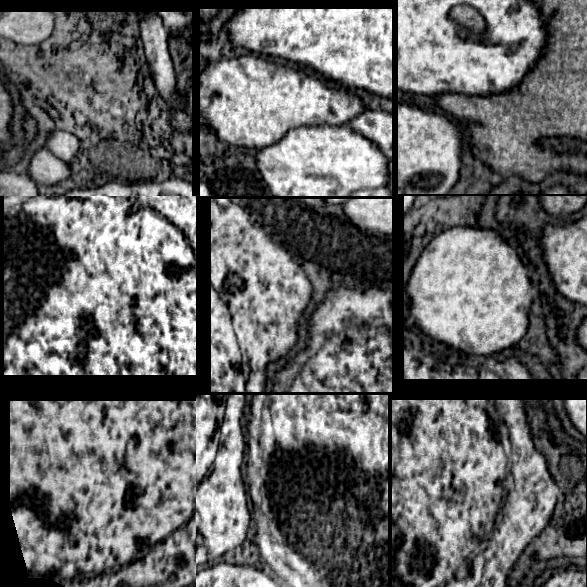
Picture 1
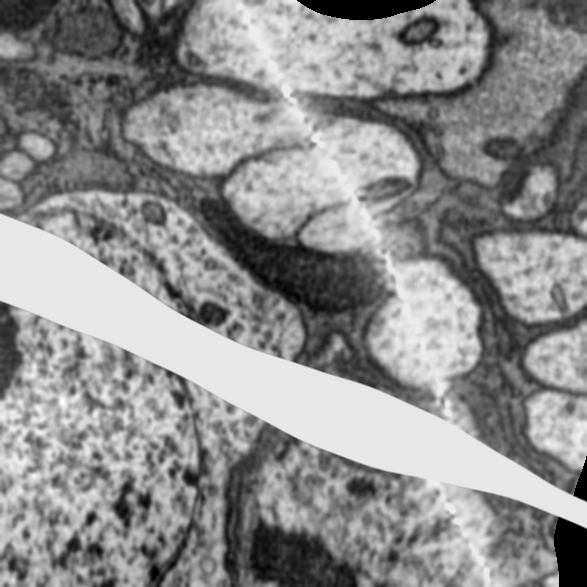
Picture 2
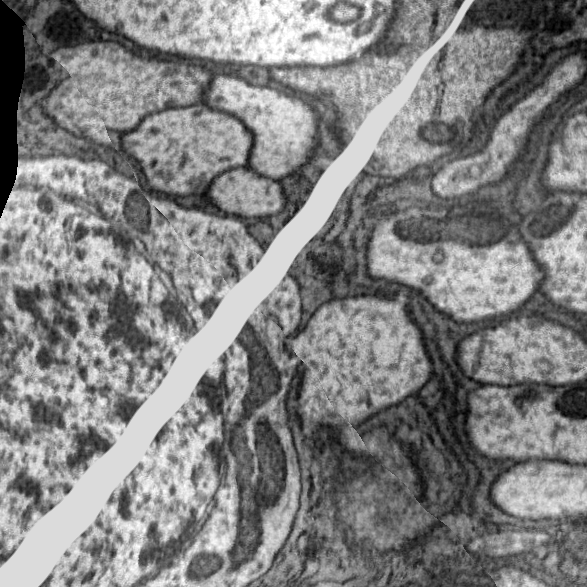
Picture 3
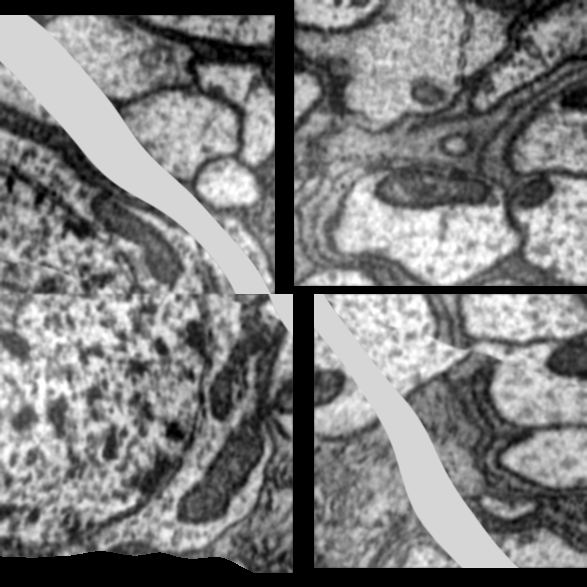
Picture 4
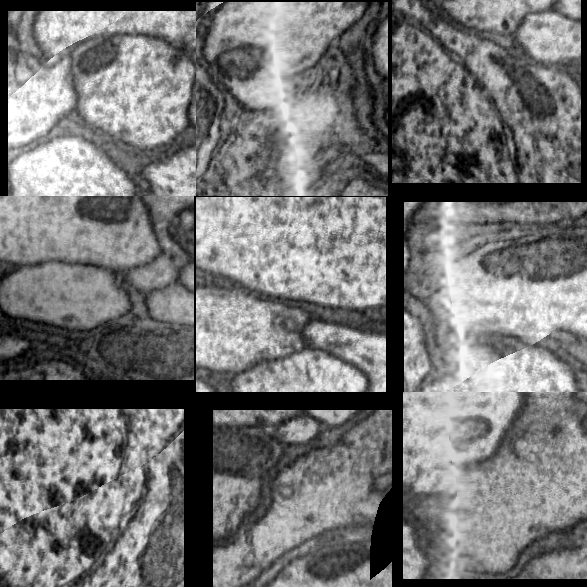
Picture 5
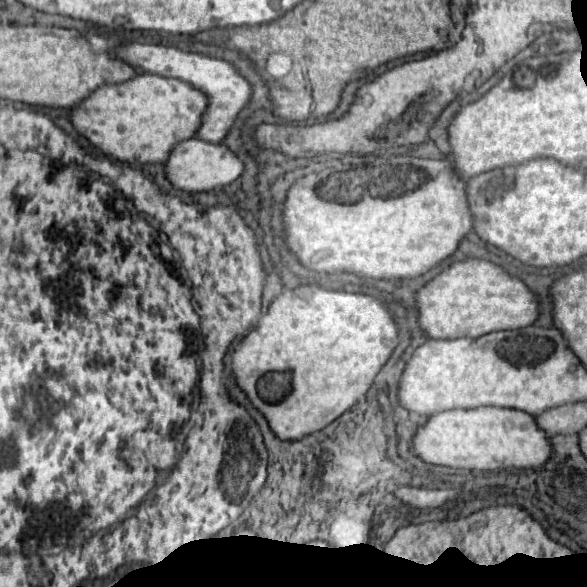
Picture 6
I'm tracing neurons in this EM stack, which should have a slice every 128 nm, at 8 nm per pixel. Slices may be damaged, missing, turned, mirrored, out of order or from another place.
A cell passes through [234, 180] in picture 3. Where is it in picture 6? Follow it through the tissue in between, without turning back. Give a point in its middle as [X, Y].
[195, 166]

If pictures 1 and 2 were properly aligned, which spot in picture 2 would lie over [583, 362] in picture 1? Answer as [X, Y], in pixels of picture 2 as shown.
[554, 385]

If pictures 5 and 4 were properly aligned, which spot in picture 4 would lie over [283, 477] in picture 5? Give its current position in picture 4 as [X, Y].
[511, 17]

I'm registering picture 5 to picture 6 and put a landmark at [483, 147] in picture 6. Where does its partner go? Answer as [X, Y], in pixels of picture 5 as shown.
[36, 45]

